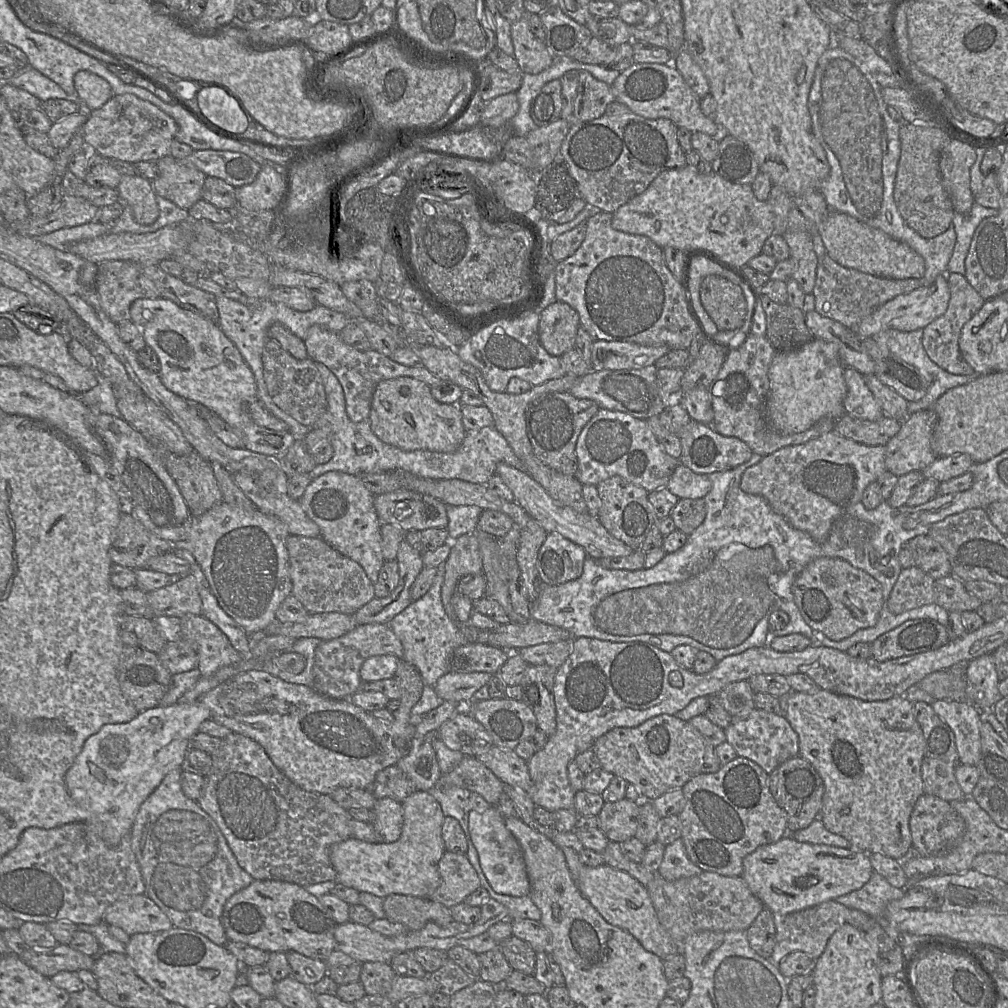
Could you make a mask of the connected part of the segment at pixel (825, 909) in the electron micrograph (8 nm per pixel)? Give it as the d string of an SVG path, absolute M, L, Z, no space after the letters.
M830 900L789 914L773 913L775 944L768 960L777 966L787 954L801 951L815 961L822 954L831 935L846 923L848 909L840 903Z

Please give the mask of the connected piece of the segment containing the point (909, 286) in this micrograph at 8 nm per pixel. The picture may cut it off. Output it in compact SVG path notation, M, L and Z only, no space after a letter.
M826 253L820 258L817 266L816 281L812 291L815 297L814 310L852 330L886 302L923 286L924 280L921 278L890 279L844 267Z

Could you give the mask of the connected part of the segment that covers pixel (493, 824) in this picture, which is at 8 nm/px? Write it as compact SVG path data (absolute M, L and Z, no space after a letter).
M490 806L483 812L470 811L467 815L468 831L481 870L492 889L500 894L521 897L529 896L530 884L520 846L505 827L504 817Z

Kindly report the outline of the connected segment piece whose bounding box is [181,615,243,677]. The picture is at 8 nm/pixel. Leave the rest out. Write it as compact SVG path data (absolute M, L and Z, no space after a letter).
M202 615L181 617L181 633L181 640L192 644L197 651L197 668L203 677L213 675L222 667L236 665L243 658L219 628Z

